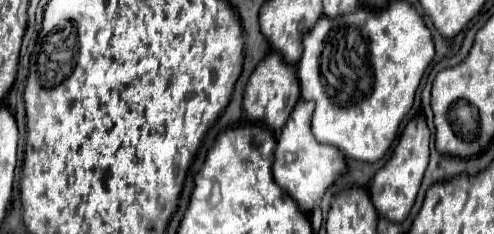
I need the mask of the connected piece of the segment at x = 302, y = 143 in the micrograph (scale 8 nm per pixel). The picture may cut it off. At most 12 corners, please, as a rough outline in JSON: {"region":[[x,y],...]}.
{"region":[[299,100],[281,130],[275,182],[309,212],[345,170]]}

